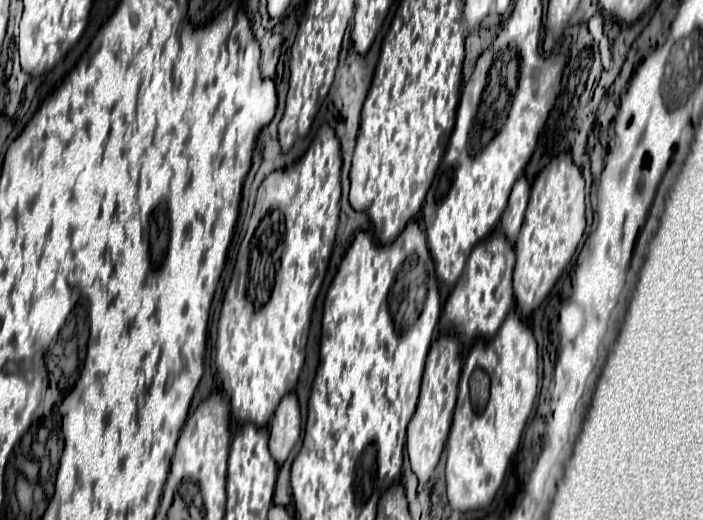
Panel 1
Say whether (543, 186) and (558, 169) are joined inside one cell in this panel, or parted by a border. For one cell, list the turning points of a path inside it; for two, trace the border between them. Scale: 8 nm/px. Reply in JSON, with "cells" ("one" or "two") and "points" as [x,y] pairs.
{"cells":"one","points":[[544,174]]}

